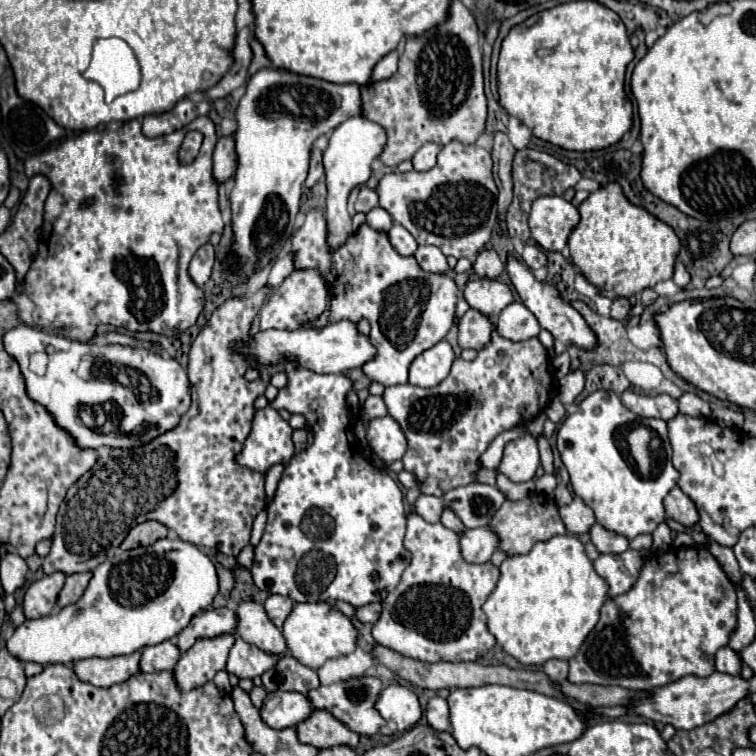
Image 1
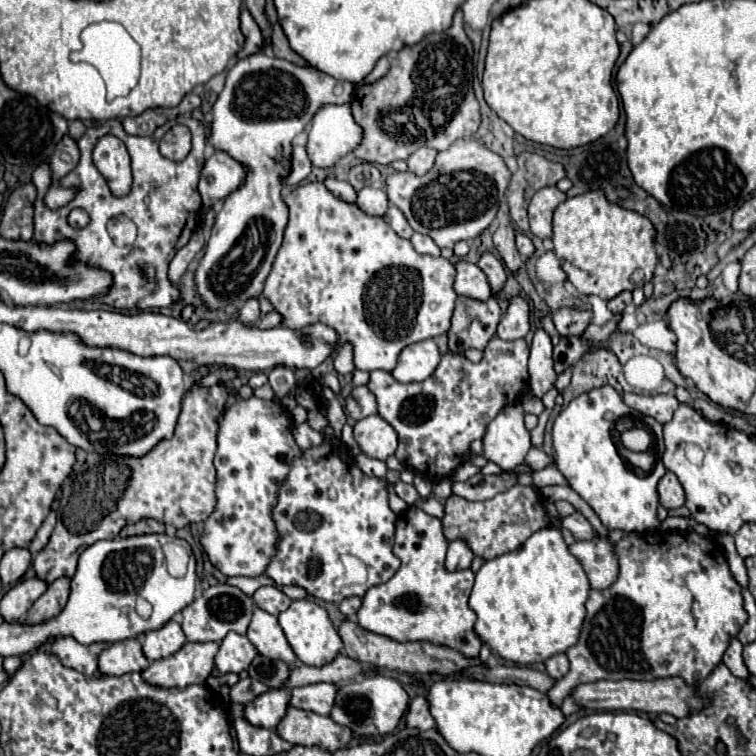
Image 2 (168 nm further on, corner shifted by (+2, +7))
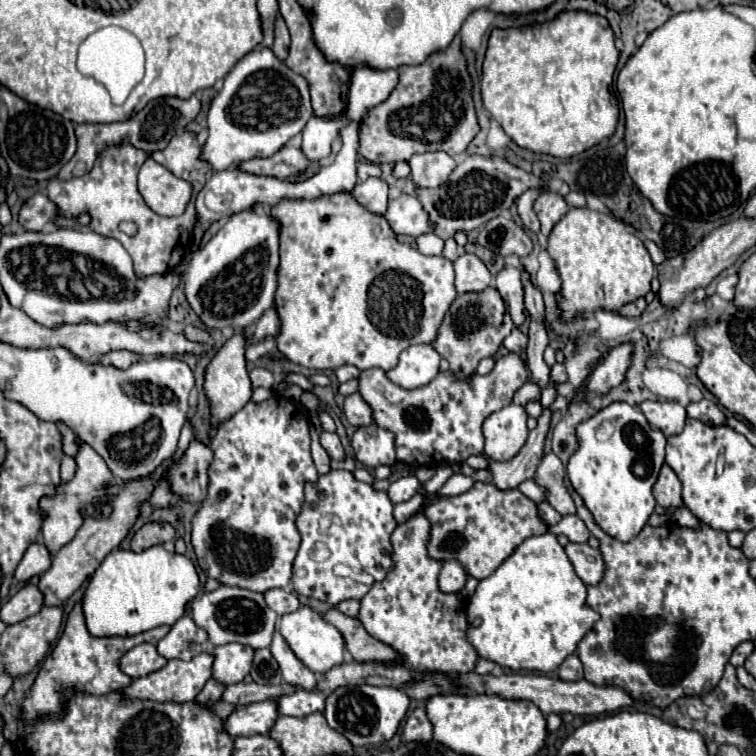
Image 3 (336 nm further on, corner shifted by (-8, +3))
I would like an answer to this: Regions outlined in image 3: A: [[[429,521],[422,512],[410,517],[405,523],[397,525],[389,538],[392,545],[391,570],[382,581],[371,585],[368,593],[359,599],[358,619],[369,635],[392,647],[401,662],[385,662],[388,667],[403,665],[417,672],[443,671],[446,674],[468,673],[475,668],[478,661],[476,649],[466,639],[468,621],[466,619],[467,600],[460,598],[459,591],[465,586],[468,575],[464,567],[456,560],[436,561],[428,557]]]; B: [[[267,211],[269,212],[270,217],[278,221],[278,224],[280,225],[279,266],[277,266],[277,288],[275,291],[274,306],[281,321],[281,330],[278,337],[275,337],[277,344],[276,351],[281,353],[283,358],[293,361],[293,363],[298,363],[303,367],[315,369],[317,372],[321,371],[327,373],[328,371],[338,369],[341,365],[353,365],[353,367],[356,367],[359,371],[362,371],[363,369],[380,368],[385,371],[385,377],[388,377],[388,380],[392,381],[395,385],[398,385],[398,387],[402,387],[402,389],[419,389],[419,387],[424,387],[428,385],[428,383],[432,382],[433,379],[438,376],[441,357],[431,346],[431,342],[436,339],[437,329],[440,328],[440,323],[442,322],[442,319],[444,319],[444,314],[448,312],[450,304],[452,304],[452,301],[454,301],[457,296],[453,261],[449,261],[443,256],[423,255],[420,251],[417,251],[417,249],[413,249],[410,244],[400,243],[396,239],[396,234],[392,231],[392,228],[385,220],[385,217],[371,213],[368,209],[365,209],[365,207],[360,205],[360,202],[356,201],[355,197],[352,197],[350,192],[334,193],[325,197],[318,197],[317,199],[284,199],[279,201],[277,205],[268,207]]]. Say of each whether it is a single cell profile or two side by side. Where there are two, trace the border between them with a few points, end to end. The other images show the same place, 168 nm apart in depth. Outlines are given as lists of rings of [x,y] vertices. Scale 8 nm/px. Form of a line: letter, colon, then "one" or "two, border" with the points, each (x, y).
A: two, border (443, 562), (436, 577), (437, 587), (442, 592), (458, 594)
B: two, border (430, 344), (411, 343), (398, 355), (396, 364), (385, 372)

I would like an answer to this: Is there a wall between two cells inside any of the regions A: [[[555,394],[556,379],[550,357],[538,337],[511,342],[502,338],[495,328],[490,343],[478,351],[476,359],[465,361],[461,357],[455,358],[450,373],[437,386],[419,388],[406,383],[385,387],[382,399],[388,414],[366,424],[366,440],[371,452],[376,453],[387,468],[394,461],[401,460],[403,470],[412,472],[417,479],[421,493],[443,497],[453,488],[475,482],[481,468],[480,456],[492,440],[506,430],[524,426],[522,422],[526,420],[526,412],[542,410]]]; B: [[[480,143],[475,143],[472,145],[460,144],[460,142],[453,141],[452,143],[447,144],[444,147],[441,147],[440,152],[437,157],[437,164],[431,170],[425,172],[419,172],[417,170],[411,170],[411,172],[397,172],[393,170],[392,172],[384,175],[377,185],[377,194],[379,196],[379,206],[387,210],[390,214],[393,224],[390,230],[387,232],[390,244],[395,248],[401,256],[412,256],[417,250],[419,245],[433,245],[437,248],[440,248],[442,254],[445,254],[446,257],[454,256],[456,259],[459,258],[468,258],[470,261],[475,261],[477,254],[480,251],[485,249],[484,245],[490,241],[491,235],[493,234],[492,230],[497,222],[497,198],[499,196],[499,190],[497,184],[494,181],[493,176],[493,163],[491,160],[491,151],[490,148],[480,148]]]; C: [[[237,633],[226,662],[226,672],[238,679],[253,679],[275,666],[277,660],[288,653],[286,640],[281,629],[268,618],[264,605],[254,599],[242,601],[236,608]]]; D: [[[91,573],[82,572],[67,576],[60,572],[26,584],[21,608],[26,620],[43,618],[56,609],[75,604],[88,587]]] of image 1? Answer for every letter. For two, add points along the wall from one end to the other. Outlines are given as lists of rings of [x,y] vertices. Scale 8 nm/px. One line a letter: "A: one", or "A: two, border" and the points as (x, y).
A: two, border (387, 416), (389, 415), (395, 421), (405, 437), (406, 449), (401, 459)
B: two, border (393, 223), (399, 223), (415, 239), (418, 245)
C: two, border (236, 634), (245, 641), (271, 653), (278, 659)
D: two, border (67, 577), (63, 581), (63, 586), (55, 599), (55, 606), (57, 608)

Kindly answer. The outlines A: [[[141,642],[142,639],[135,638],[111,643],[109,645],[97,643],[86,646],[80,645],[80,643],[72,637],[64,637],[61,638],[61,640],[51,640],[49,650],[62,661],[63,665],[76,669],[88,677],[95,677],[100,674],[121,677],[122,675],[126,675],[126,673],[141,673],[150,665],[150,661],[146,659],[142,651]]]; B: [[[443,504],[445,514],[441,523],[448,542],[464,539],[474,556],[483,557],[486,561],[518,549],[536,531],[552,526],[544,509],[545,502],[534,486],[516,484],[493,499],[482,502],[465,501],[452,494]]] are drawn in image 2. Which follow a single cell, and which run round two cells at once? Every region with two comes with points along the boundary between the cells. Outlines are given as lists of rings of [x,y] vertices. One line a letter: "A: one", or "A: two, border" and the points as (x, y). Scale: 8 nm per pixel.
A: two, border (108, 645), (97, 655), (97, 669), (101, 673)
B: one

